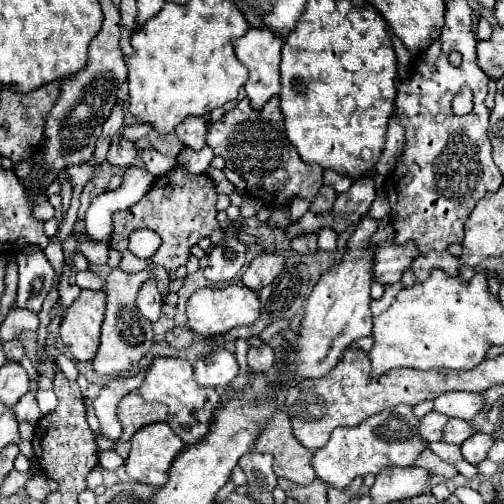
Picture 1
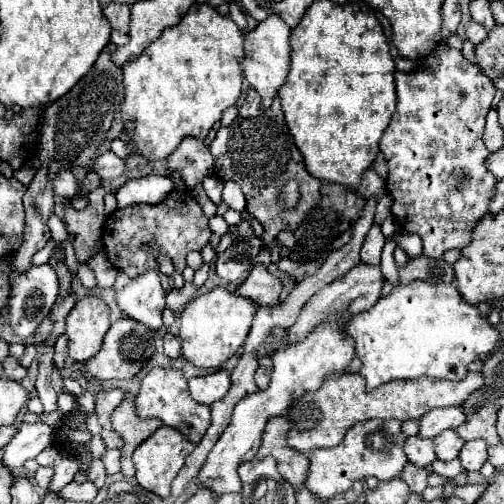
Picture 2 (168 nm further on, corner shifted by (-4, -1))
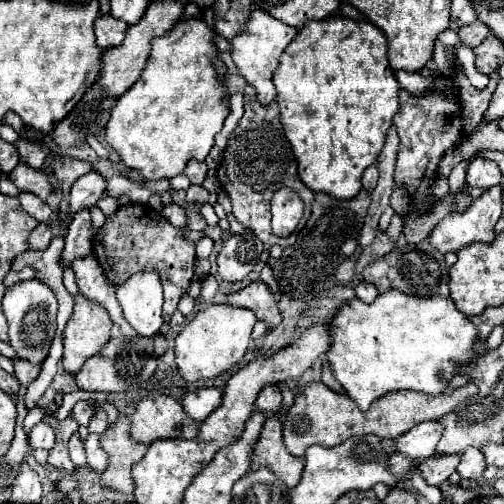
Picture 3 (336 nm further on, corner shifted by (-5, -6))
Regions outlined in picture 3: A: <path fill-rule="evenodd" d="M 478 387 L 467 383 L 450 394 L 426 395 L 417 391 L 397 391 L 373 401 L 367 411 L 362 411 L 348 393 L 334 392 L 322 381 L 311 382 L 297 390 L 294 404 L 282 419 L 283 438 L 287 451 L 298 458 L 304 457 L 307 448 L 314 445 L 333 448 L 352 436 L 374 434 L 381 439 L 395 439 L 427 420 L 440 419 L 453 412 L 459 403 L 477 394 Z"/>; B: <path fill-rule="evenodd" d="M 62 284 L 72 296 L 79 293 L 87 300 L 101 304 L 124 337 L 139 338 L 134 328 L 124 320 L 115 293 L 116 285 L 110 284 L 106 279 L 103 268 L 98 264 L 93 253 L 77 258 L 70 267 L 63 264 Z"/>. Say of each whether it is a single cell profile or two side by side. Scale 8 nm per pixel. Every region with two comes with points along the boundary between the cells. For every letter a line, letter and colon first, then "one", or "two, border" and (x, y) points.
A: one
B: two, border (70, 267), (75, 280), (79, 292)

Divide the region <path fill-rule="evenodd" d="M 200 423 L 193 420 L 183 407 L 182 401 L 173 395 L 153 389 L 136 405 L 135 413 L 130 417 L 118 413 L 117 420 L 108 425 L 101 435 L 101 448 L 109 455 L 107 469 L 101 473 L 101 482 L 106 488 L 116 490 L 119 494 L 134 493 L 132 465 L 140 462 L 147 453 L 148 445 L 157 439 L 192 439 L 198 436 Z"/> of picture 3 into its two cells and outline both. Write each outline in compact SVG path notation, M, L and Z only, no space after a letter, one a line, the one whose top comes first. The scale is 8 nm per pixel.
M153 389L136 405L135 413L130 416L130 437L137 443L151 445L157 439L192 439L198 436L200 423L193 420L183 407L182 401L173 395Z
M118 413L117 420L101 435L101 448L109 455L107 469L101 473L101 482L119 494L134 493L132 465L142 460L148 445L137 443L130 437L129 416Z

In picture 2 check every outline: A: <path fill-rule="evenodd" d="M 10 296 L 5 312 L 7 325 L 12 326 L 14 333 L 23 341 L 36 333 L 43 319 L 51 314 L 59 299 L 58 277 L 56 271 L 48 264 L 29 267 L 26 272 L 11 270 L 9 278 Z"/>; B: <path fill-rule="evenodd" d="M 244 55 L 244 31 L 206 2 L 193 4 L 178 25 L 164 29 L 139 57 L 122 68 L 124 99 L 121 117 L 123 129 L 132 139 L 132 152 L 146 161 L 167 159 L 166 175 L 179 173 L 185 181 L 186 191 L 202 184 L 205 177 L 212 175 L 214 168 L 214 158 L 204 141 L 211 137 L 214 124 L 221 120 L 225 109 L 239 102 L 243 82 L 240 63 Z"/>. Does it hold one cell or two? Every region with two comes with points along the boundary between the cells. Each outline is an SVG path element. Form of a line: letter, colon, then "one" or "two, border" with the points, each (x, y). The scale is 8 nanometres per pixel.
A: one
B: two, border (203, 142), (194, 137), (186, 137), (167, 158)

